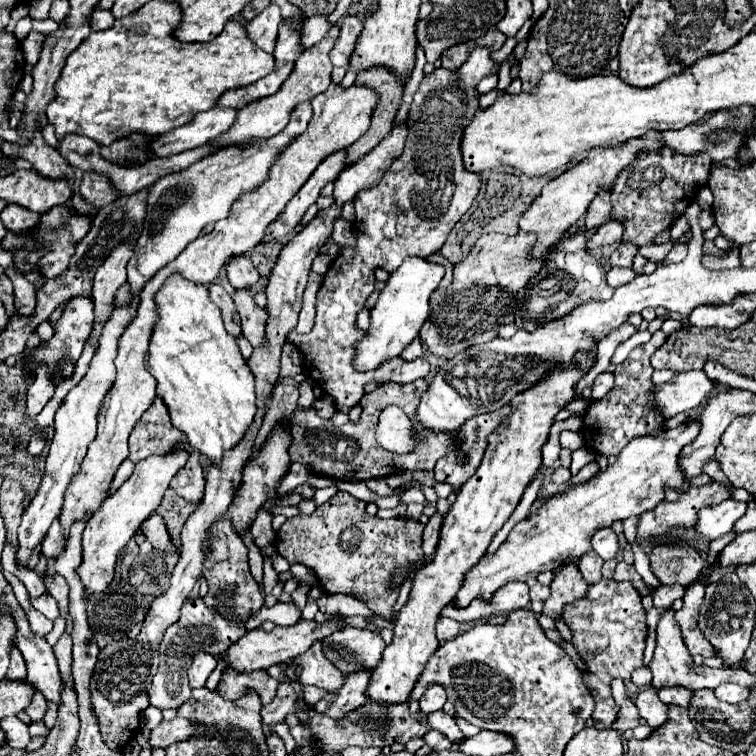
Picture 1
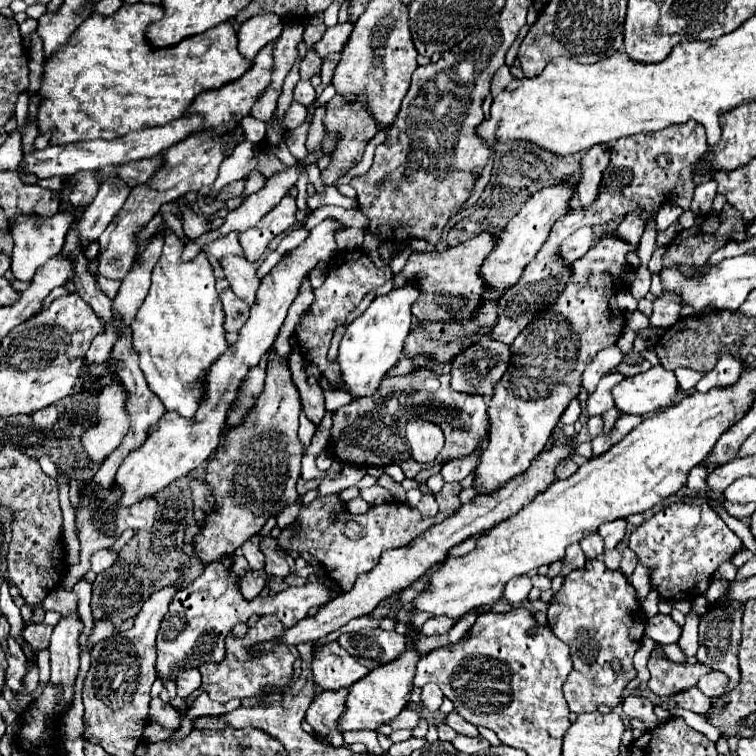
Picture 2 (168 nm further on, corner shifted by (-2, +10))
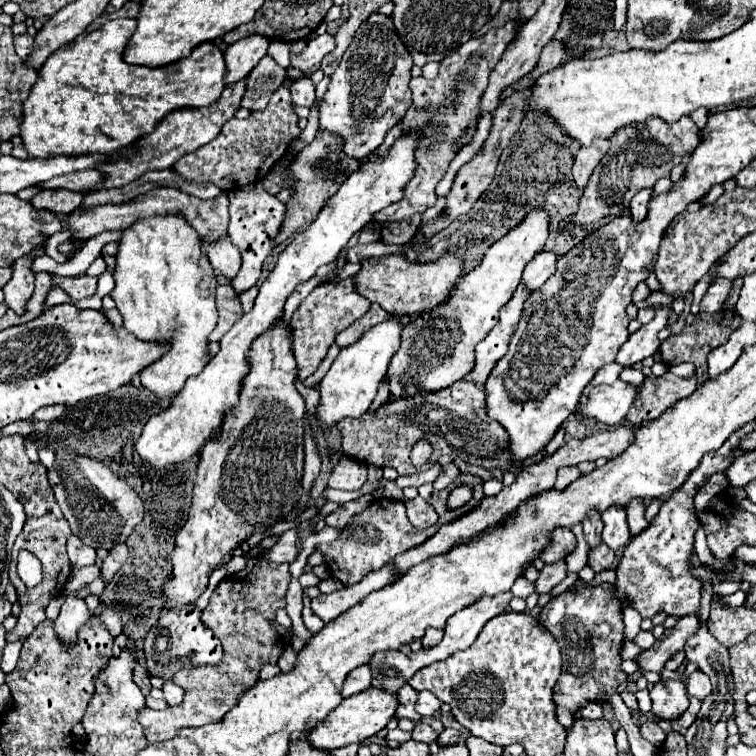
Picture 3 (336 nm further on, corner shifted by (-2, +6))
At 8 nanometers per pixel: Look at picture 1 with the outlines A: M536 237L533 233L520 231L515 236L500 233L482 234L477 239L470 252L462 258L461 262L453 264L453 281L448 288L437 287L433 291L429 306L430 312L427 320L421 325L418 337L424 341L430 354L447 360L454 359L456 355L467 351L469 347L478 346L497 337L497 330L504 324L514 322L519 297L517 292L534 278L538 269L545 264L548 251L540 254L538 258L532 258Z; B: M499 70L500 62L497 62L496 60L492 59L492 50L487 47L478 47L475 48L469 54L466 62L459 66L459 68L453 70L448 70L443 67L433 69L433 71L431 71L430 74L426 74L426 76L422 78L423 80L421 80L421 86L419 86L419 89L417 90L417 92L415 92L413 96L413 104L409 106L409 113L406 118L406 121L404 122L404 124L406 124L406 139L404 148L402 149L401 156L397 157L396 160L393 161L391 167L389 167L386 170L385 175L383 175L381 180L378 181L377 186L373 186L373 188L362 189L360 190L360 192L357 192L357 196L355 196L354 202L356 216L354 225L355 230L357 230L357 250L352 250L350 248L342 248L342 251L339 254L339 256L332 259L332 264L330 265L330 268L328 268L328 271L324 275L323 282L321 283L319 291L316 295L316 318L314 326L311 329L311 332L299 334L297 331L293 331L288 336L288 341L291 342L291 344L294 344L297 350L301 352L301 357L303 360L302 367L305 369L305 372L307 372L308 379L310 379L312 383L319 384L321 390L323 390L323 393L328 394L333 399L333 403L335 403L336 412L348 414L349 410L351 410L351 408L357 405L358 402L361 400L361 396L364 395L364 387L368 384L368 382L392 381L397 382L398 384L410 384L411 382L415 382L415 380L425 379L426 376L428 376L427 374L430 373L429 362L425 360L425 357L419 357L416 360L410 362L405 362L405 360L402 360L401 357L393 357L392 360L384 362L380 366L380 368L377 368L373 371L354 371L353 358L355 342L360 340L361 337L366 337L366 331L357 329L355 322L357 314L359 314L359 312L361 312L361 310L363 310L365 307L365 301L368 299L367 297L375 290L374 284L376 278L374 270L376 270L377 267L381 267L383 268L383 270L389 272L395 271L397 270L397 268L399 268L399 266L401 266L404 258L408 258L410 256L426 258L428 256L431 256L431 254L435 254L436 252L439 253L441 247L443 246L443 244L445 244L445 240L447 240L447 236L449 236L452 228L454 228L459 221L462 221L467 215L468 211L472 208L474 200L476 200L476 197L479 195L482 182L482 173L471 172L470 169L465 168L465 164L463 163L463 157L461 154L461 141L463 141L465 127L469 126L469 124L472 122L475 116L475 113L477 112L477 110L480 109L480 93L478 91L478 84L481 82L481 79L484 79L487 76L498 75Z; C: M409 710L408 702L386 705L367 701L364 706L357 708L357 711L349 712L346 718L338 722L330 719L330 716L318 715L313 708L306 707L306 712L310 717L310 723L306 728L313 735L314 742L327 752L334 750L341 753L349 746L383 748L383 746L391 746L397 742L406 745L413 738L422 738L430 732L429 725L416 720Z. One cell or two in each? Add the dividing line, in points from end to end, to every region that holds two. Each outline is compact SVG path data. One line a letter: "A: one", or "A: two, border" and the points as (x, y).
A: one
B: one
C: one

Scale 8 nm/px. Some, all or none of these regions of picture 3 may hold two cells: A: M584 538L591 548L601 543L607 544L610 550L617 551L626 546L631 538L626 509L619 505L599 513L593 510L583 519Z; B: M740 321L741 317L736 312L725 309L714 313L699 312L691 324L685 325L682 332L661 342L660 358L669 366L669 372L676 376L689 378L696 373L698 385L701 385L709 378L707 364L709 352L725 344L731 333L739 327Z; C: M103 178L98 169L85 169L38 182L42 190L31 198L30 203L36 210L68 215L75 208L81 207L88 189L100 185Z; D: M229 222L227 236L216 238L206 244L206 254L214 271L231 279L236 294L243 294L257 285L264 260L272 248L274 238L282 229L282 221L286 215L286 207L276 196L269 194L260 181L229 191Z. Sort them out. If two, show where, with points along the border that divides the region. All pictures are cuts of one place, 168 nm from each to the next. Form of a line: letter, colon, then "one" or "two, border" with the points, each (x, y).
A: two, border (602, 513), (602, 528), (602, 542)
B: two, border (669, 367), (681, 361), (690, 361), (694, 365), (695, 372)
C: two, border (42, 190), (47, 188), (65, 188), (84, 193)
D: two, border (228, 236), (241, 258), (241, 265), (232, 279)

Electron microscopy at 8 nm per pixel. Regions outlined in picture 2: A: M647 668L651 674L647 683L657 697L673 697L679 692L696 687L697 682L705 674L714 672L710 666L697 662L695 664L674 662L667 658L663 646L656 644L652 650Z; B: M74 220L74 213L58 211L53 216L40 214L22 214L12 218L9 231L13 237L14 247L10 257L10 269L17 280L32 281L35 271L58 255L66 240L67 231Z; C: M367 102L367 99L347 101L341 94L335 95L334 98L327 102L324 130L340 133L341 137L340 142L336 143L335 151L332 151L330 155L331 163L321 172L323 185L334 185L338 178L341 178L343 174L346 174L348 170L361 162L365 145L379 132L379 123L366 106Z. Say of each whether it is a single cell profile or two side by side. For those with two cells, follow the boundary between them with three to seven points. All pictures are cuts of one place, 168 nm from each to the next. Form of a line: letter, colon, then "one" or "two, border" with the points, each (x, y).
A: one
B: one
C: one

